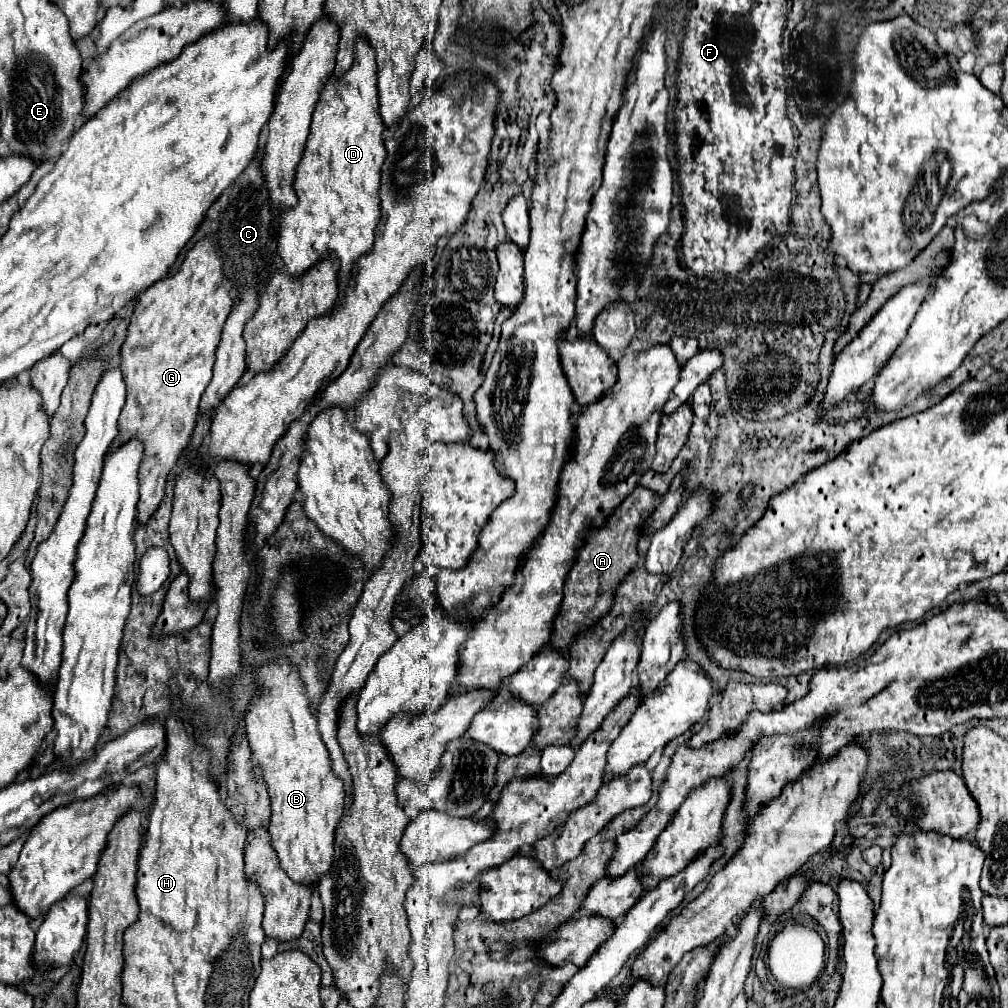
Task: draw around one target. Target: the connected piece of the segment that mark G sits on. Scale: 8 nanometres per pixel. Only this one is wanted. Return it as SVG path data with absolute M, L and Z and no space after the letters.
M209 238L199 240L185 256L179 272L155 282L149 290L139 294L139 304L131 314L131 324L127 338L121 346L121 374L127 384L127 402L119 416L119 434L111 444L111 450L121 448L129 440L139 440L143 444L143 460L139 468L139 490L141 498L137 502L137 524L145 524L157 510L169 472L175 468L179 456L187 448L195 420L199 414L201 394L211 382L215 350L221 340L223 324L233 308L229 294L229 282L221 282L221 258L213 250Z

